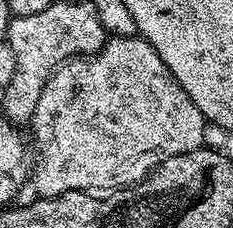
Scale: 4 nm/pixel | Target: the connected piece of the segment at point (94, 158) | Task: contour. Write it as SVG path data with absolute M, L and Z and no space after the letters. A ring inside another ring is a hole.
M139 36L109 37L103 48L96 54L69 58L67 62L62 63L42 88L38 108L34 108L34 116L30 123L32 138L36 141L34 169L30 174L30 186L33 186L37 190L35 193L42 198L53 198L62 192L70 192L71 190L87 190L89 192L123 190L124 187L134 186L147 178L157 166L160 166L166 160L170 160L170 156L178 156L201 149L205 145L204 126L206 127L206 120L202 116L202 112L198 112L194 100L190 100L190 96L186 96L186 92L180 87L178 80L174 80L170 68L166 68L166 64L162 64L162 56L158 56L158 52L154 52L154 48L145 38Z

